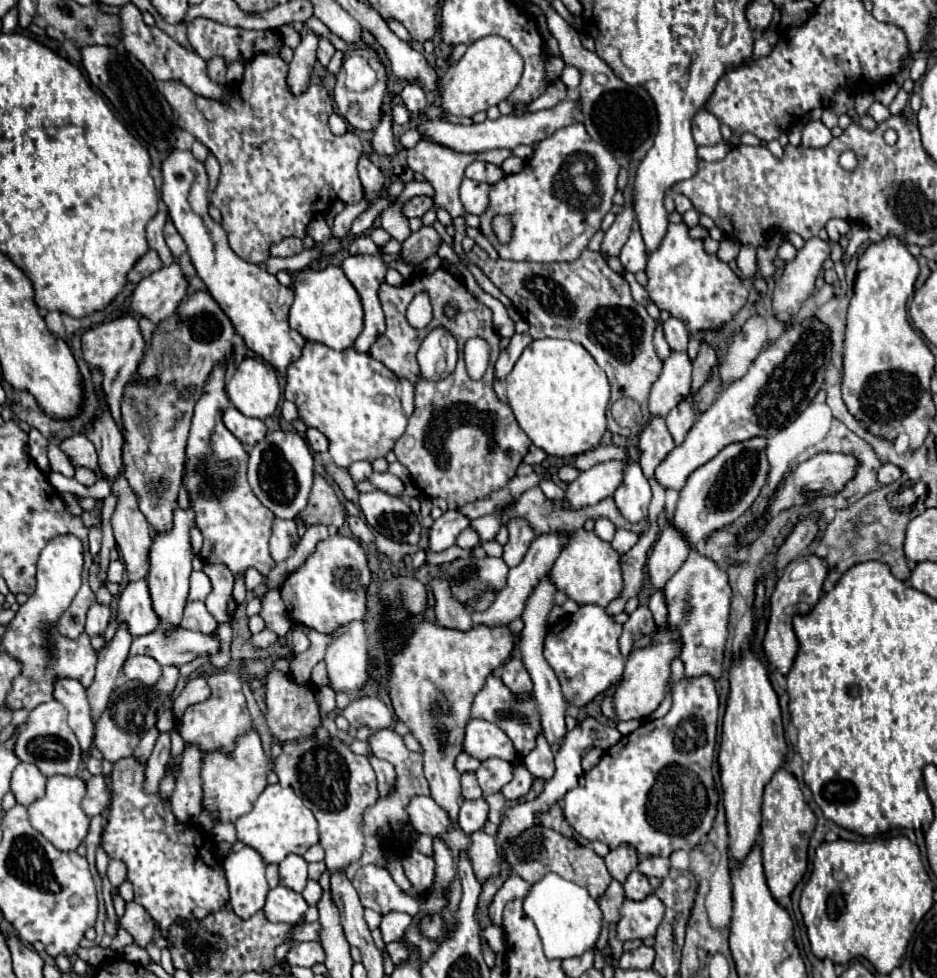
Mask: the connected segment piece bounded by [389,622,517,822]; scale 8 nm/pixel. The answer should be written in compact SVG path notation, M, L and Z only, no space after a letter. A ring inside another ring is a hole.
M431 622L417 624L413 636L409 638L407 646L393 656L391 672L389 672L389 696L393 702L393 710L401 722L405 722L411 730L411 734L421 742L423 746L423 758L425 758L425 778L429 782L429 796L449 814L453 822L457 822L457 814L463 802L461 794L461 772L455 768L455 758L463 750L463 736L465 726L471 720L471 704L477 692L483 688L487 676L503 666L503 662L509 658L511 650L515 648L517 636L509 632L509 628L485 628L475 626L469 632L453 632L449 628L441 628Z

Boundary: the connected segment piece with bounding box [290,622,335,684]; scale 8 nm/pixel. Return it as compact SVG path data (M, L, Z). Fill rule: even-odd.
M293 622L293 628L295 628L295 630L303 630L303 632L307 634L307 638L311 640L309 650L303 652L303 654L295 654L290 663L290 675L293 676L293 680L298 684L307 684L307 682L310 681L311 668L313 668L319 660L323 660L325 648L327 648L329 640L331 640L335 634L331 634L331 636L319 634L317 630L307 628L307 626L303 626L303 624L297 624L297 622Z

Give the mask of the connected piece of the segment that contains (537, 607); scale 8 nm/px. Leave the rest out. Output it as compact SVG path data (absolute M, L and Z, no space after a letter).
M549 576L541 578L539 584L533 588L533 592L529 594L527 602L525 602L525 610L523 610L523 632L519 634L519 652L521 652L521 660L523 660L523 666L525 670L529 672L531 676L531 682L533 682L533 700L537 704L537 710L541 714L541 726L543 726L543 734L545 738L549 740L549 744L559 744L563 740L563 736L567 734L567 728L565 728L565 710L567 710L567 702L561 694L561 686L559 686L559 680L553 672L553 668L549 668L547 660L543 658L543 640L545 640L545 634L547 634L547 618L549 618L549 612L551 608L555 606L555 584L551 582Z

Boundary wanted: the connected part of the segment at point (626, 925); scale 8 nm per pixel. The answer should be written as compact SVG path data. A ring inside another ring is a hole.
M649 894L645 900L625 900L621 908L621 920L617 924L619 940L645 940L653 938L657 926L665 916L665 904L655 896Z

